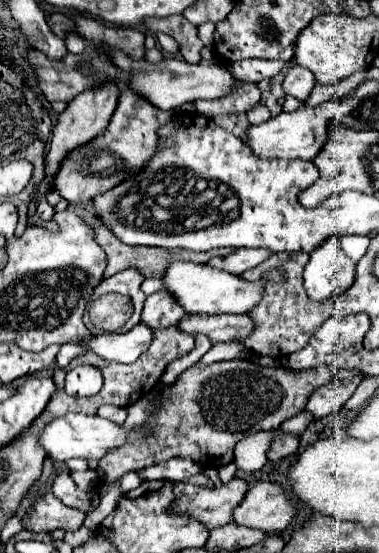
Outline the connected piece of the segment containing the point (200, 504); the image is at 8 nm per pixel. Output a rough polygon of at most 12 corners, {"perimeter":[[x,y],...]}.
{"perimeter":[[232,478],[220,488],[174,482],[176,512],[210,530],[232,522],[250,488]]}

